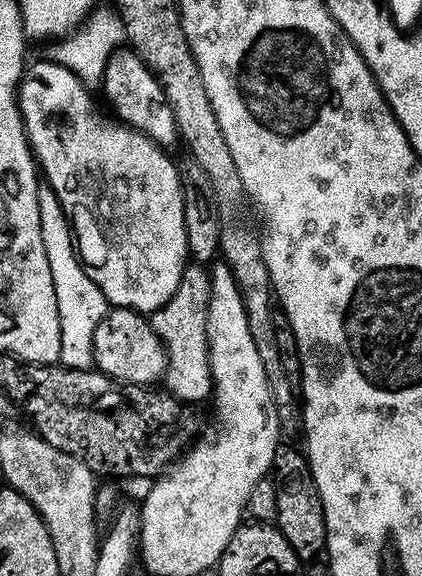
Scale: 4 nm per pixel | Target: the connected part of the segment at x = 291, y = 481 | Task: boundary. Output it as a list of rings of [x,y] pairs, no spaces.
[[[279,444],[270,468],[276,488],[276,528],[300,560],[321,555],[326,548],[324,508],[320,504],[320,492],[316,488],[316,480],[312,480],[310,462],[305,453],[299,447],[297,450],[294,446]]]

